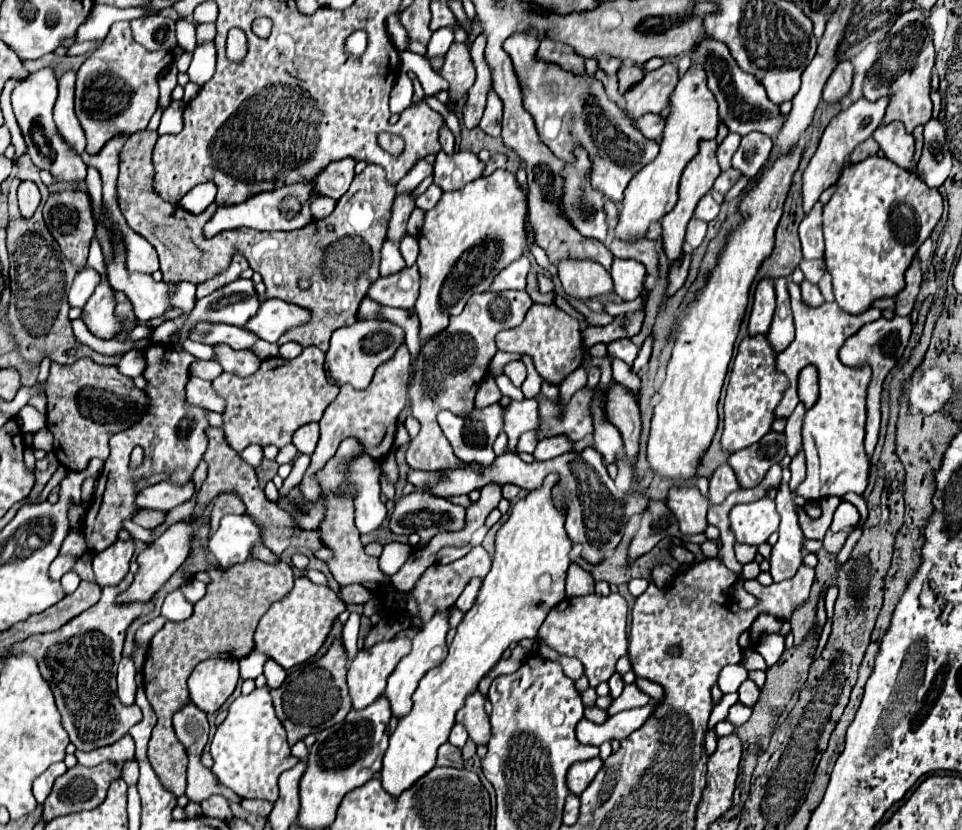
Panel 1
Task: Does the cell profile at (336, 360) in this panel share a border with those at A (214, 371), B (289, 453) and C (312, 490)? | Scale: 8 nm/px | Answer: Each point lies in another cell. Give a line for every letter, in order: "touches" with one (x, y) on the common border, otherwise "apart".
A: apart
B: apart
C: touches (374, 372)

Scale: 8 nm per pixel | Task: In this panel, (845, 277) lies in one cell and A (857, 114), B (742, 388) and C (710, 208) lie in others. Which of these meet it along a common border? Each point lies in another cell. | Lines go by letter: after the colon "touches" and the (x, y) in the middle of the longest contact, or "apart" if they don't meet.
A: touches (840, 174)
B: apart
C: apart

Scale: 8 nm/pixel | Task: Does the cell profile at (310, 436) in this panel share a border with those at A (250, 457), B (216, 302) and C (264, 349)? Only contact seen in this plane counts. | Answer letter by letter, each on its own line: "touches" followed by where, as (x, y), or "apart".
A: apart
B: apart
C: apart

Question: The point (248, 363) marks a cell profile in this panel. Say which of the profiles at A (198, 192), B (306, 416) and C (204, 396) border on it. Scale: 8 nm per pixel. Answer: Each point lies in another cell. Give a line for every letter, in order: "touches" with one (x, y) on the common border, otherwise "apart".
A: apart
B: touches (243, 376)
C: apart

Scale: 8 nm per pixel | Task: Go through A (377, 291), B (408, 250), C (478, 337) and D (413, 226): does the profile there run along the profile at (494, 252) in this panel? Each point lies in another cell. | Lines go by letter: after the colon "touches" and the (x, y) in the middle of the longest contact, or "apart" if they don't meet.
A: touches (418, 287)
B: touches (418, 251)
C: touches (455, 314)
D: touches (422, 225)

